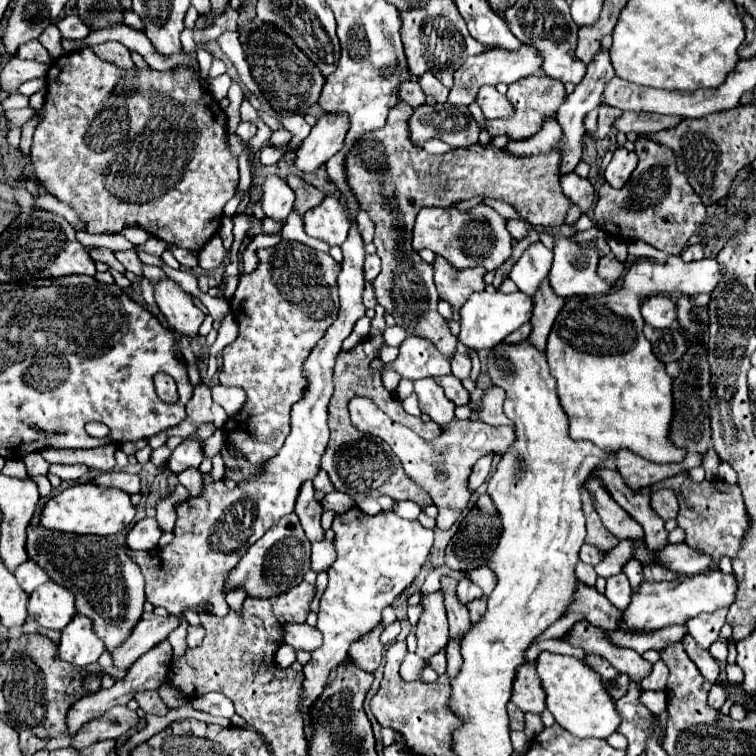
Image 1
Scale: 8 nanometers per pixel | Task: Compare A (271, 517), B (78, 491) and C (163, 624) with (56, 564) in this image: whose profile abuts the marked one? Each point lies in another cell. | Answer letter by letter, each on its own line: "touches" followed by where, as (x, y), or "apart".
A: touches (141, 572)
B: touches (80, 534)
C: touches (130, 632)

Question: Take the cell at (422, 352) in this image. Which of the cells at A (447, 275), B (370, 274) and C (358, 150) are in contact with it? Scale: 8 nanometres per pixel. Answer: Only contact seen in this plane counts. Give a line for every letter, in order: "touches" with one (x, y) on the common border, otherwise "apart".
A: apart
B: apart
C: touches (433, 344)

